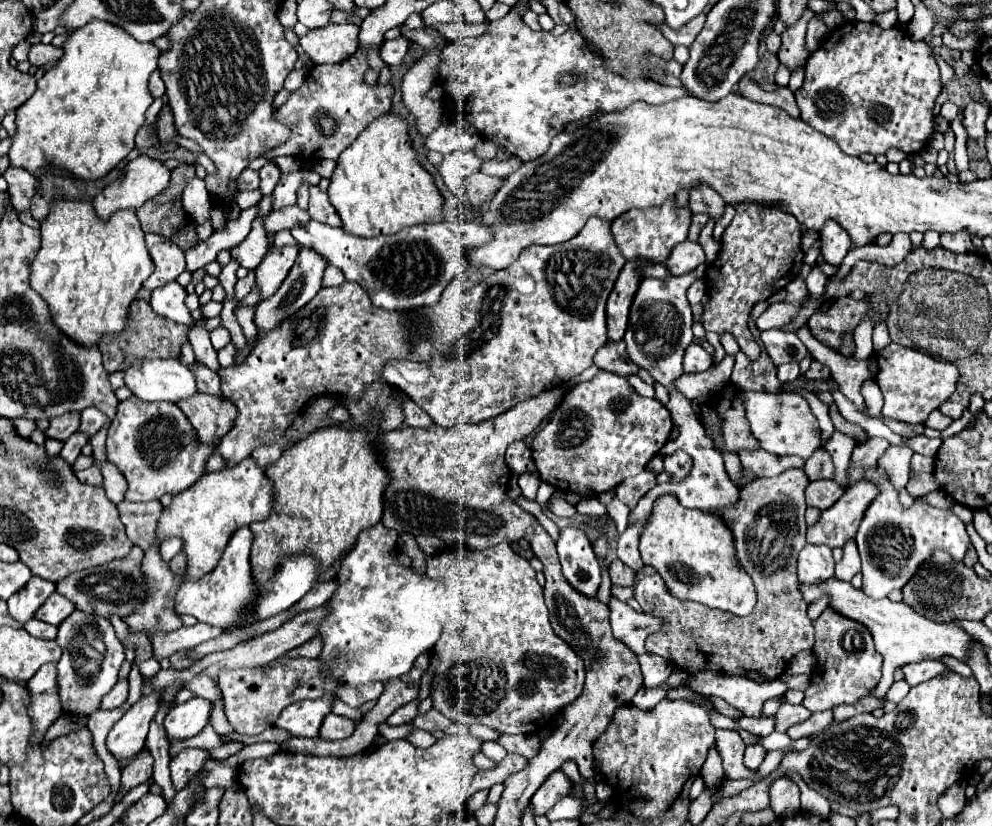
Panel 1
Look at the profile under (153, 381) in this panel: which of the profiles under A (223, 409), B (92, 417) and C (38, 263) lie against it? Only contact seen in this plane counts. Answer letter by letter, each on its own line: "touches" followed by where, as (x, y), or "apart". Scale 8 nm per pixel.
A: touches (186, 397)
B: apart
C: apart

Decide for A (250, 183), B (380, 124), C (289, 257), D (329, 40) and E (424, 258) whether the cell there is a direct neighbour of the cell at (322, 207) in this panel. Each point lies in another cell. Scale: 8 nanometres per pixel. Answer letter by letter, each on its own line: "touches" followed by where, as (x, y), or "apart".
A: apart
B: touches (335, 209)
C: apart
D: apart
E: touches (325, 223)

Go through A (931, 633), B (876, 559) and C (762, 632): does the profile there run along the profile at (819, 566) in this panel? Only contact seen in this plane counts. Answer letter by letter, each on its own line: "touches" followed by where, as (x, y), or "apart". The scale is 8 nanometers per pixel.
A: touches (816, 582)
B: apart
C: touches (796, 563)

